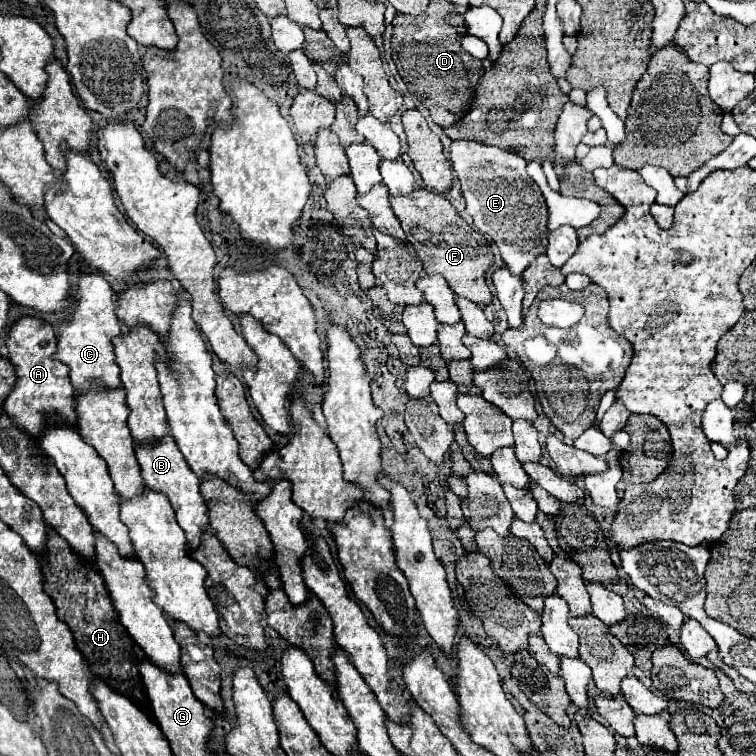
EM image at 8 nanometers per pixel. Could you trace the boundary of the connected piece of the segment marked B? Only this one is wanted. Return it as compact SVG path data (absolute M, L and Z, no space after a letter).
M167 435L159 445L135 445L137 449L137 461L141 465L141 477L145 481L145 487L159 491L163 495L167 495L177 523L181 525L181 529L187 535L189 541L189 549L197 549L199 541L203 541L203 533L211 531L209 527L209 509L199 493L199 479L197 475L189 469L185 457L181 455L181 451L177 449L177 443L173 441L171 435Z

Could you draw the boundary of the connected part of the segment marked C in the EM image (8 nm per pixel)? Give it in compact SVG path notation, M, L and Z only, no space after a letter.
M79 275L79 289L77 289L77 307L67 323L59 325L59 343L55 357L69 365L71 385L79 393L83 393L91 381L97 381L105 389L121 387L119 367L115 363L115 349L113 337L119 337L121 325L115 315L115 301L113 289L101 275Z

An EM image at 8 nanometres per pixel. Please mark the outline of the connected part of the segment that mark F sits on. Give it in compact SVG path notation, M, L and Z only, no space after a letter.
M415 189L409 195L391 195L389 203L405 231L407 241L413 243L419 259L423 261L423 271L427 275L443 275L455 295L467 297L479 305L489 305L493 295L485 281L485 273L493 265L493 253L487 237L475 231L441 193L433 193L429 189Z

